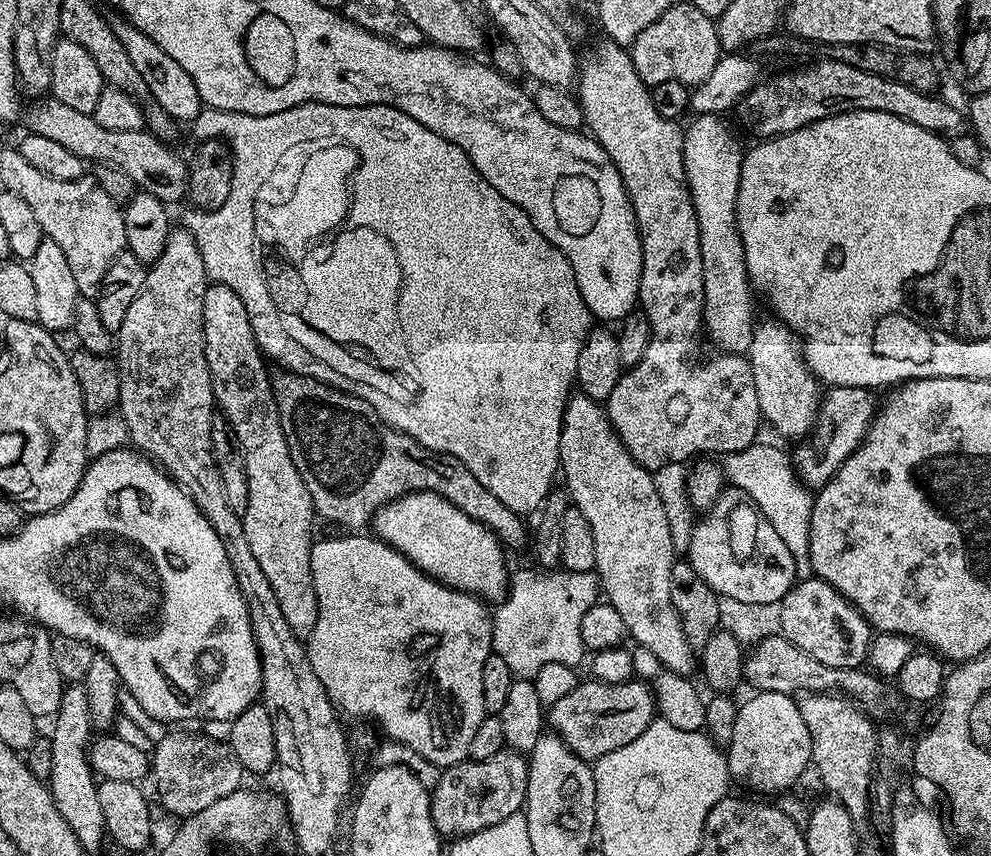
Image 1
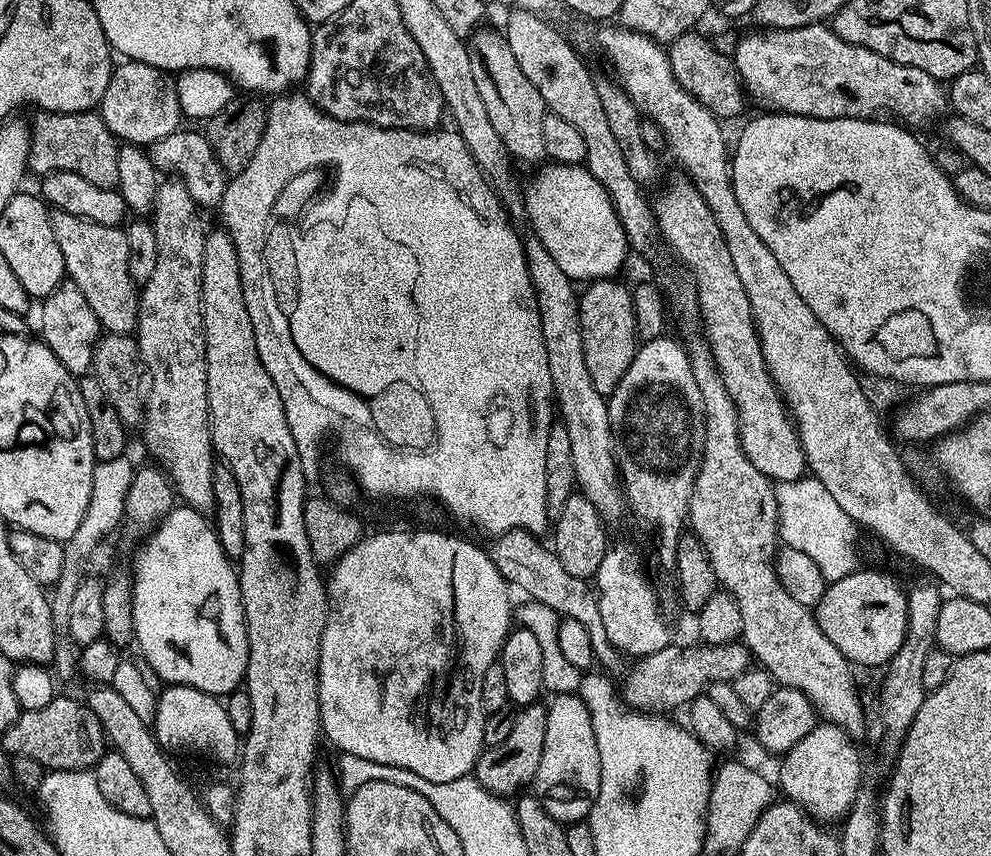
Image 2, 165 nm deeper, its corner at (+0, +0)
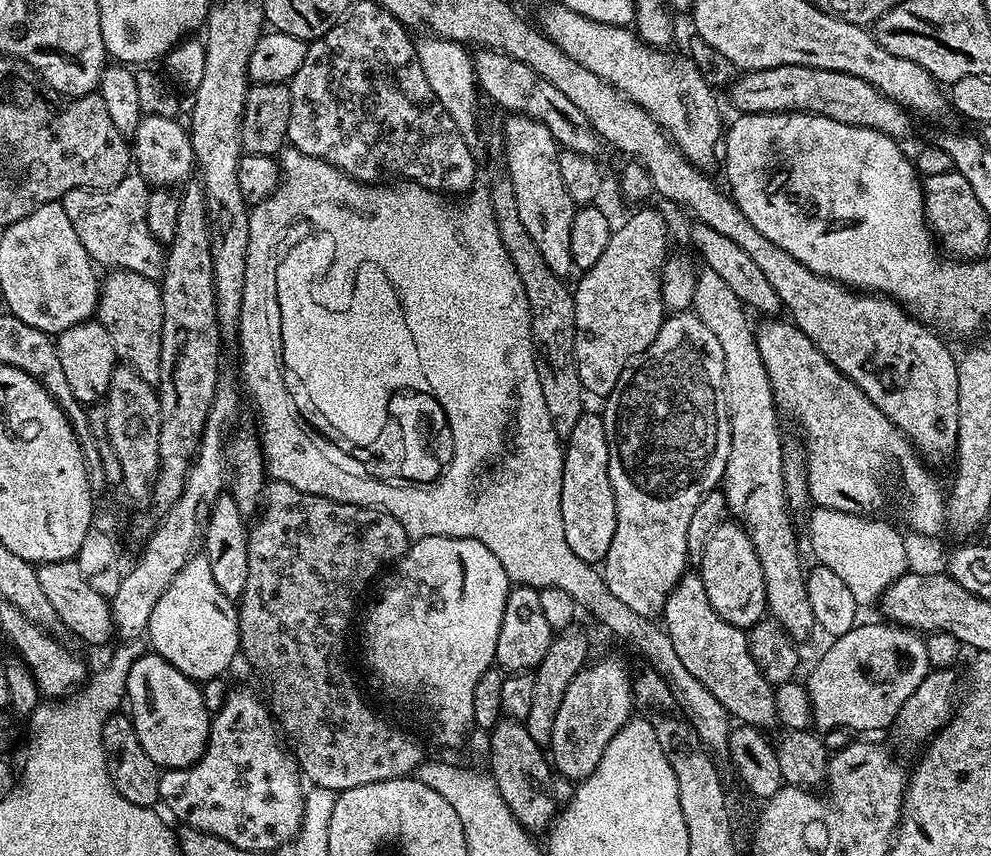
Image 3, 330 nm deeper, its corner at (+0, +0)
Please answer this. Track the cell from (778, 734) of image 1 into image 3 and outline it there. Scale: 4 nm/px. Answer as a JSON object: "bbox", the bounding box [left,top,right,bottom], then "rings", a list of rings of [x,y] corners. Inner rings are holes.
{"bbox":[804,622,931,734],"rings":[[[891,622],[880,624],[853,625],[844,635],[835,637],[830,648],[821,656],[804,685],[812,705],[812,722],[820,732],[835,729],[856,730],[858,734],[874,732],[886,726],[891,727],[900,706],[922,682],[931,669],[926,658],[923,637],[912,629],[903,628]]]}

